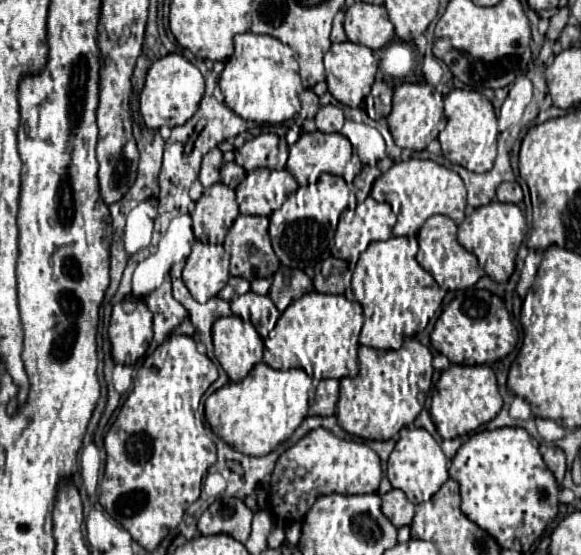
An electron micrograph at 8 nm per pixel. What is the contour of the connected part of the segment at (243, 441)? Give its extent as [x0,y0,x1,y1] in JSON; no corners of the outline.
[206,361,315,457]

